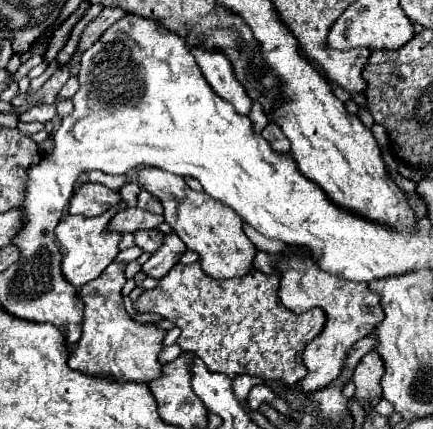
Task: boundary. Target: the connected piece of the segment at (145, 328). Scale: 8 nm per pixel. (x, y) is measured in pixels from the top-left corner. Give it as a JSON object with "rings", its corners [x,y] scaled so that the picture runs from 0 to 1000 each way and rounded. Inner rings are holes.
{"rings":[[[254,613],[226,650],[199,660],[199,669],[180,669],[180,688],[194,702],[194,753],[189,786],[180,790],[180,809],[162,823],[157,851],[208,874],[259,874],[273,888],[346,893],[374,874],[365,818],[374,814],[379,772],[356,758],[314,753],[291,730],[277,683],[291,660],[286,622],[291,613]]]}

